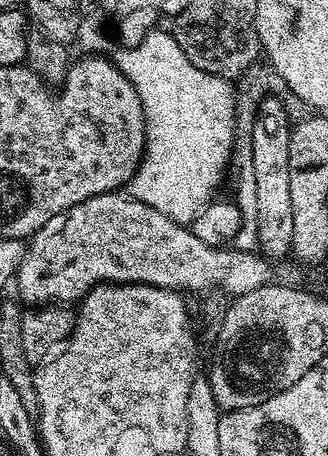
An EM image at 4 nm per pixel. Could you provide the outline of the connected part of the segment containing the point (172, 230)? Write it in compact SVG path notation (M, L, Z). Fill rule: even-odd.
M115 191L112 193L101 193L92 199L84 199L84 203L76 203L76 207L68 207L68 211L60 211L60 215L52 215L52 219L48 219L48 223L44 223L44 227L40 227L40 231L36 231L33 237L29 238L22 255L22 262L19 263L18 272L16 274L16 286L18 285L19 293L17 296L21 298L23 302L26 300L28 303L27 306L46 307L51 303L70 303L66 301L74 301L73 303L81 302L89 289L94 288L96 285L105 285L107 283L155 285L161 289L175 290L183 295L189 295L189 293L203 295L212 288L220 288L220 290L228 293L231 298L239 297L241 293L247 293L248 291L256 291L256 287L264 287L265 285L271 284L271 282L276 285L301 286L303 284L303 266L298 263L293 263L294 265L282 264L286 263L275 264L278 266L273 269L273 267L270 266L273 264L257 252L245 253L233 247L209 246L208 243L201 242L185 224L168 219L168 215L160 215L160 211L156 211L156 207L148 207L148 203L140 203L135 197L131 197L129 192Z

